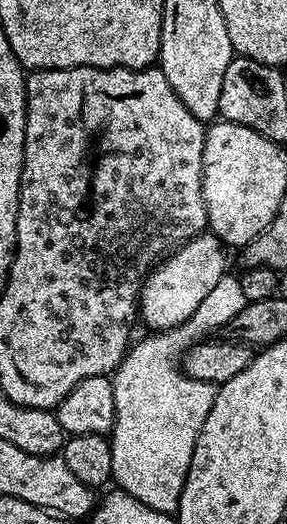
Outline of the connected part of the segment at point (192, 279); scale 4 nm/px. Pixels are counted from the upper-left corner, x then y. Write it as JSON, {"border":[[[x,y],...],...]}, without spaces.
{"border":[[[197,241],[197,245],[189,245],[189,249],[173,261],[173,269],[165,269],[165,273],[157,273],[157,277],[149,281],[149,289],[145,289],[145,313],[140,320],[153,328],[150,330],[164,331],[182,325],[187,318],[195,315],[203,299],[210,294],[211,287],[226,276],[224,251],[220,241]]]}

